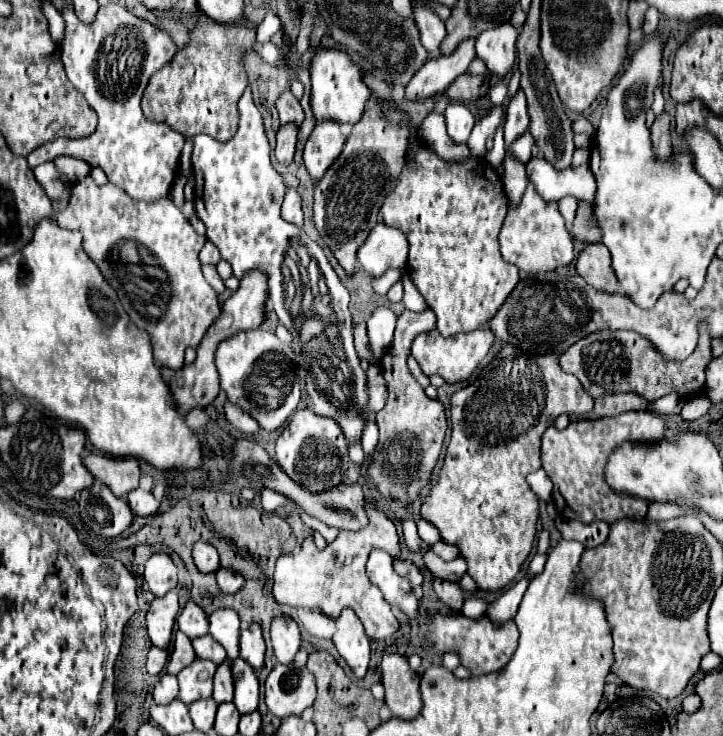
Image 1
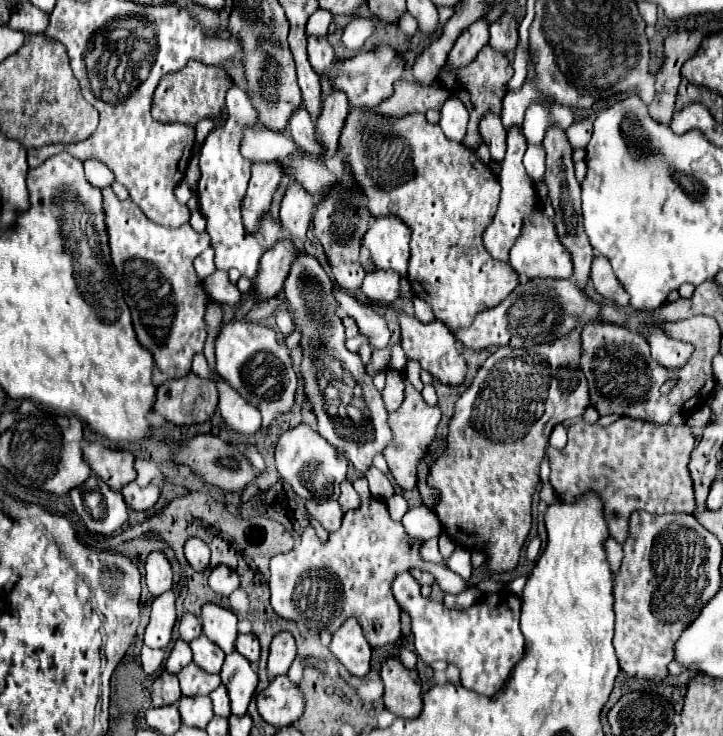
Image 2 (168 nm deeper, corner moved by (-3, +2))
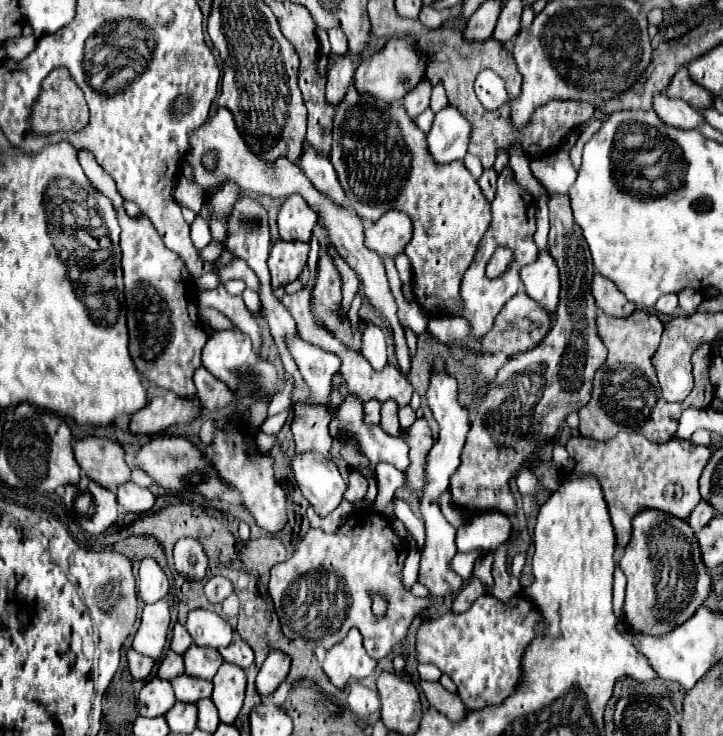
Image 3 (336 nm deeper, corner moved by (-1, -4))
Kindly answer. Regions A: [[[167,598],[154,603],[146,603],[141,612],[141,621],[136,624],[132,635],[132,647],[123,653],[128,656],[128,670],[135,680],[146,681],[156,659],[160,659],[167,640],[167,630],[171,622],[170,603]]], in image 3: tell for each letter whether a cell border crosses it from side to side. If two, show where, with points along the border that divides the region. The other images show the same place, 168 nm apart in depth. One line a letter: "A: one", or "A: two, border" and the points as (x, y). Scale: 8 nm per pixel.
A: two, border (131, 648), (143, 654), (155, 660)

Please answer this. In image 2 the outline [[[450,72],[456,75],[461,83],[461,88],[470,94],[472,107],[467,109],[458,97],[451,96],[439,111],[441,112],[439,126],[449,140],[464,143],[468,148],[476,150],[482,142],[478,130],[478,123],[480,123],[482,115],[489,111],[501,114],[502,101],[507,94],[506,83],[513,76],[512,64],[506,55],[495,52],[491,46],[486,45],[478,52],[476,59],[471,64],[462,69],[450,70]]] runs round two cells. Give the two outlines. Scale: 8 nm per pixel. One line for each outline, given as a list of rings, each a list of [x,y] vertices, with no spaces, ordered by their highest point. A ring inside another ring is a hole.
[[[486,45],[478,52],[476,59],[471,64],[462,69],[450,70],[450,72],[456,75],[459,83],[461,83],[461,88],[464,88],[470,94],[472,107],[467,109],[469,110],[470,118],[466,136],[464,136],[462,143],[468,148],[476,150],[482,142],[478,130],[478,123],[480,123],[482,115],[489,111],[498,115],[501,114],[502,101],[507,94],[506,83],[513,76],[512,64],[510,64],[506,55],[495,52],[491,46]]]
[[[453,95],[446,100],[439,112],[441,112],[439,126],[444,131],[444,135],[449,140],[462,143],[470,118],[467,107]]]

